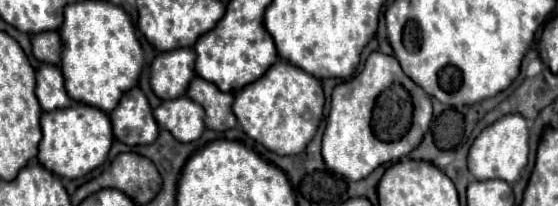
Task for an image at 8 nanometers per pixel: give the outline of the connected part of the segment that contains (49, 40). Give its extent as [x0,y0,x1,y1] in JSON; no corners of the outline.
[32,31,62,65]

